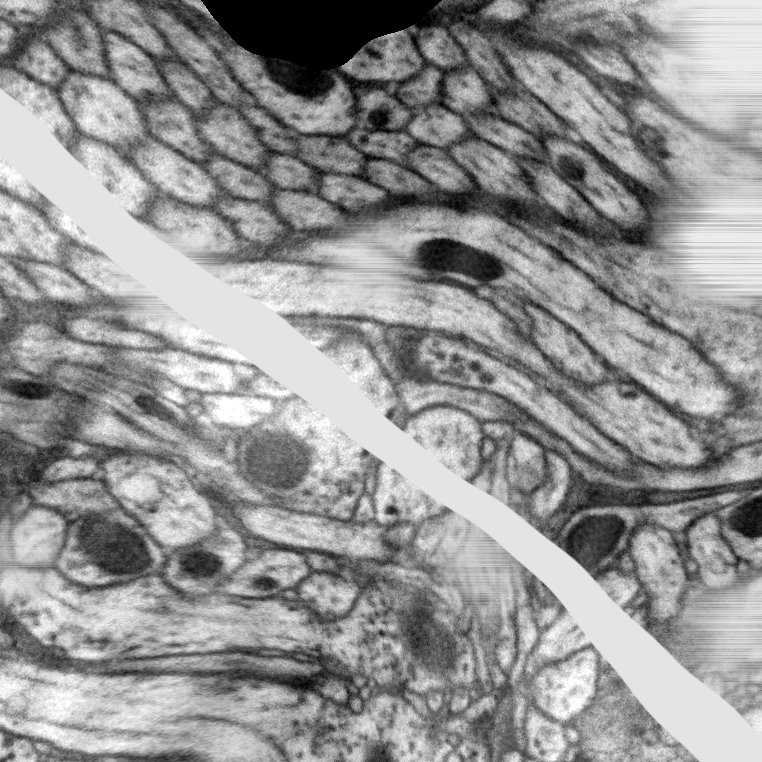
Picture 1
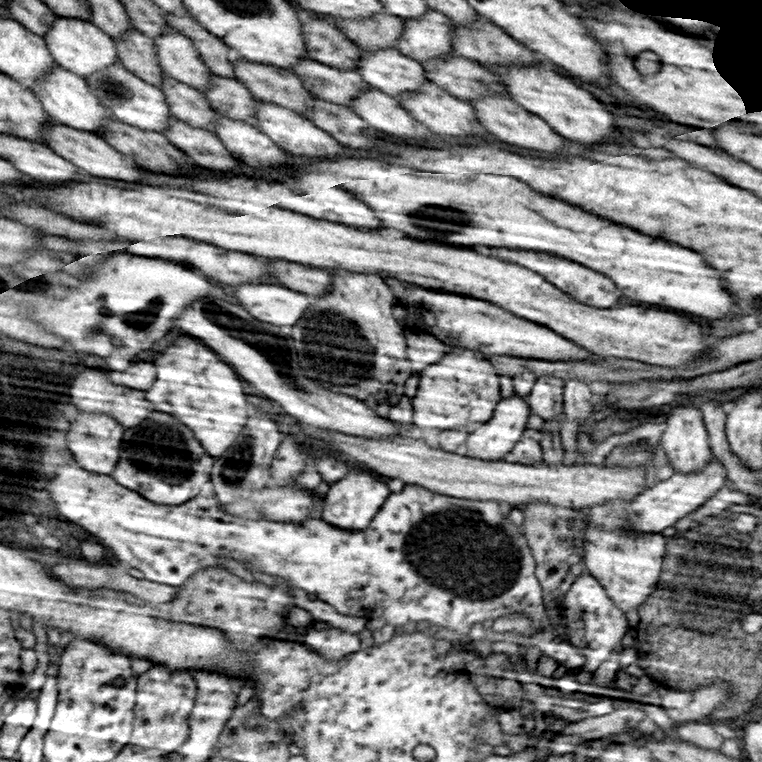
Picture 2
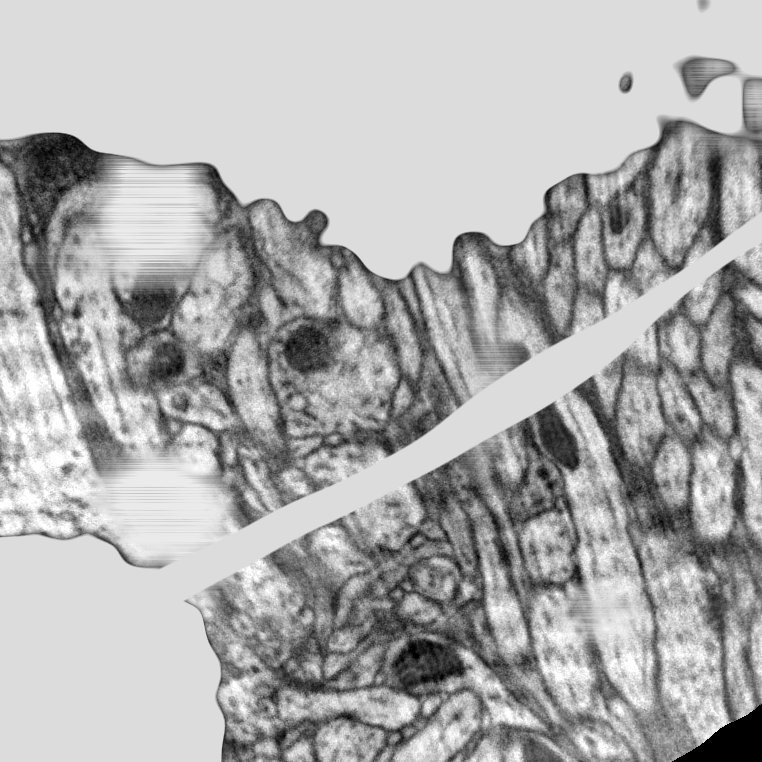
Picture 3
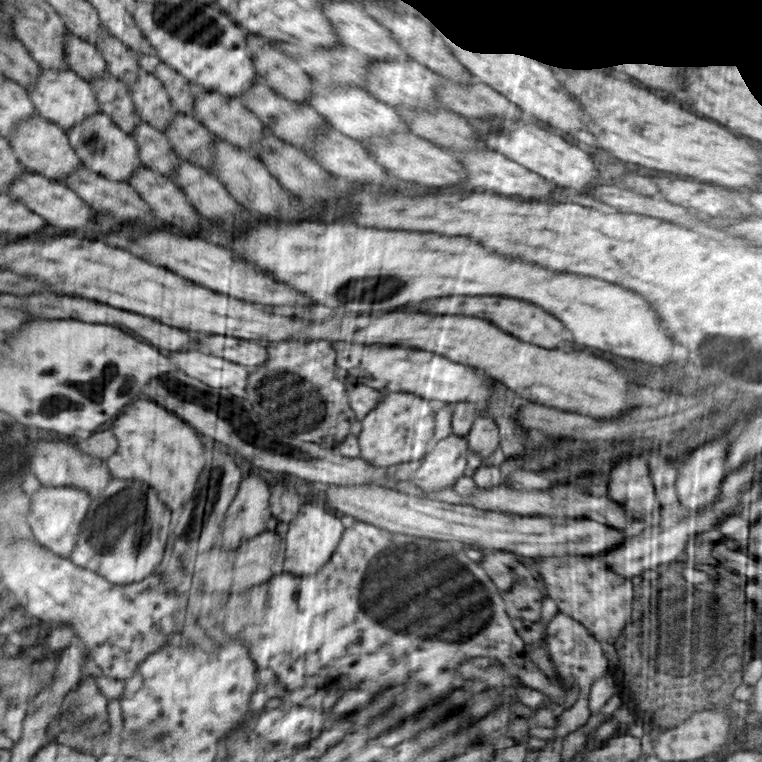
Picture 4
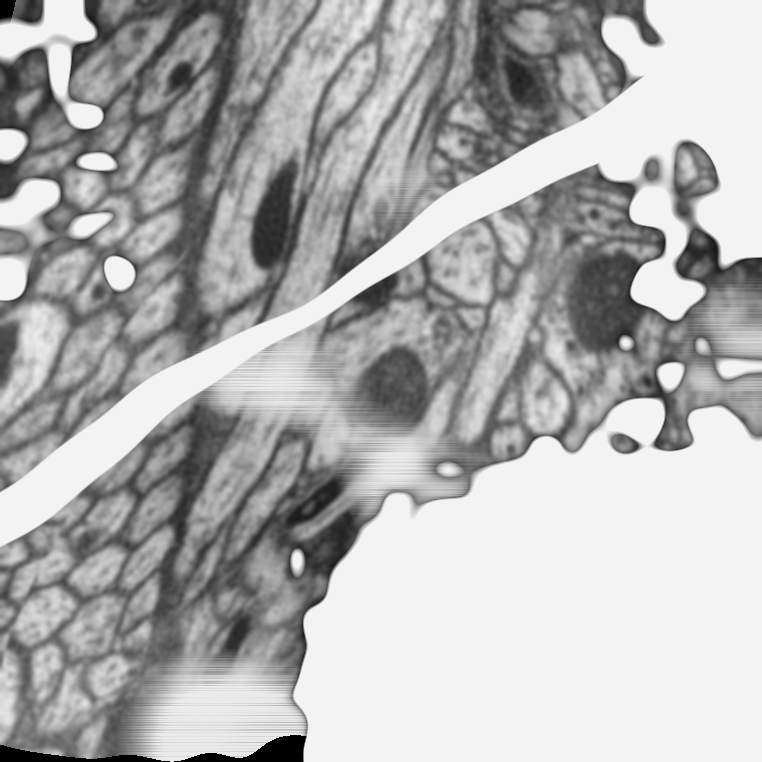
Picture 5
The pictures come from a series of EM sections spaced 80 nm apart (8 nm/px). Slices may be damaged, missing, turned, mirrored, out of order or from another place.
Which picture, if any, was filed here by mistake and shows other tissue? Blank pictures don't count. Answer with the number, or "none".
none

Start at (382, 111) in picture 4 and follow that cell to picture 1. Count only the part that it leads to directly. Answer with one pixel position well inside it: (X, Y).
(435, 126)

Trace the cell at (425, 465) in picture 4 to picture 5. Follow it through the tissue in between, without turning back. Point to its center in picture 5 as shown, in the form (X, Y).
(514, 232)

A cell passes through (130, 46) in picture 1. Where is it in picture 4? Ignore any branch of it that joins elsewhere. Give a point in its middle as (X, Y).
(86, 59)

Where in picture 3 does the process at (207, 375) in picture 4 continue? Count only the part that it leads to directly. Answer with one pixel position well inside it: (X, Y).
(363, 304)

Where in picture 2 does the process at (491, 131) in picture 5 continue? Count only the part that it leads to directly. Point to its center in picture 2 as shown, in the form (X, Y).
(577, 397)

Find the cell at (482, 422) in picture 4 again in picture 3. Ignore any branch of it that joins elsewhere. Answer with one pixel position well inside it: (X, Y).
(437, 577)

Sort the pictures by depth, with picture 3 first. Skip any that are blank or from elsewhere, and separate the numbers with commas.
3, 1, 5, 2, 4

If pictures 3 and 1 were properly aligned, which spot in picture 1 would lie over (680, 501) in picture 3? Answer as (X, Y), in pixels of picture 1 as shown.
(606, 230)

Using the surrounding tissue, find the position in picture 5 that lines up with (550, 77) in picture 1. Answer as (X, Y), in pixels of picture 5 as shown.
(92, 87)

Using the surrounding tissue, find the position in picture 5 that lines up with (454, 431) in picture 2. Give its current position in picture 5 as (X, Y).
(492, 264)

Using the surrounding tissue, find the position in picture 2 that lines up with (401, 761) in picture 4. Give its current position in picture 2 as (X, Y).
(421, 713)

